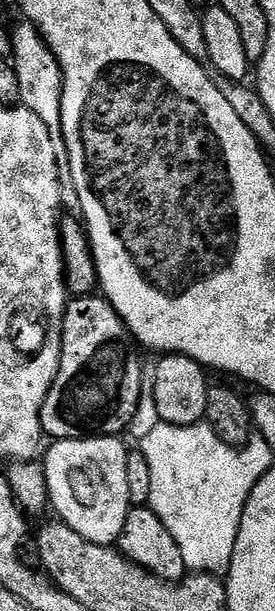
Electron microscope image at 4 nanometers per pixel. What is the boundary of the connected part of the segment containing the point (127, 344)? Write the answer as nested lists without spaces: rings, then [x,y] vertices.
[[[93,294],[91,296],[77,296],[69,299],[68,305],[64,307],[64,327],[62,329],[62,343],[60,345],[60,365],[58,374],[50,386],[50,390],[44,399],[44,405],[40,411],[40,421],[44,427],[44,436],[53,440],[82,440],[93,436],[114,436],[119,437],[120,431],[131,422],[136,416],[136,411],[140,408],[140,391],[146,388],[146,372],[140,369],[140,356],[137,345],[130,339],[130,333],[125,326],[120,315],[114,310],[114,306],[109,300],[105,300],[103,295]]]

